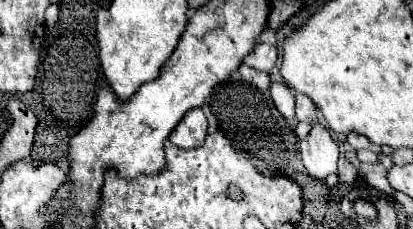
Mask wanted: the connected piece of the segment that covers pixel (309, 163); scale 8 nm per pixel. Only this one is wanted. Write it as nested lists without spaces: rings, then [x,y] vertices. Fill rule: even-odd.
[[[316,124],[310,134],[300,140],[300,160],[306,172],[312,178],[324,180],[330,174],[336,174],[338,162],[338,146],[322,124]]]

